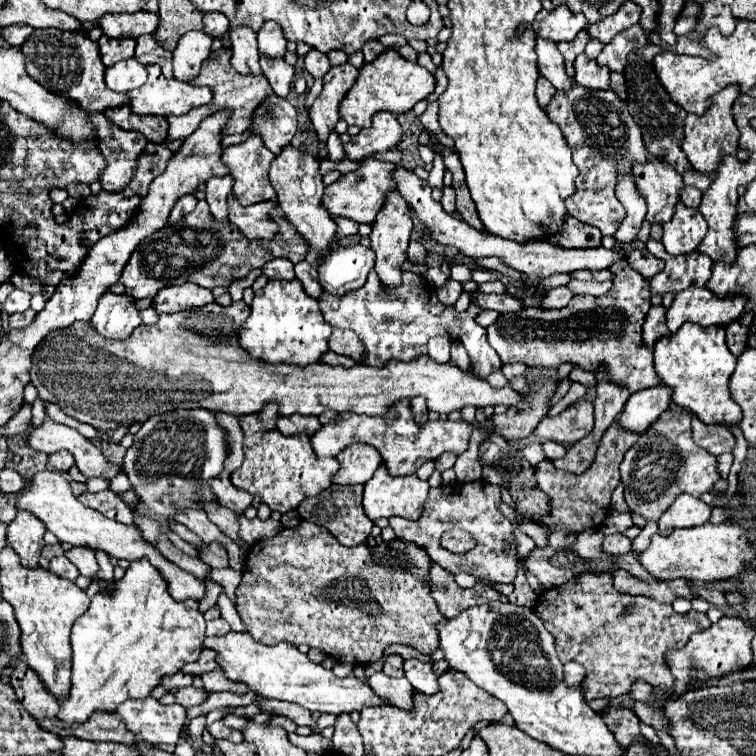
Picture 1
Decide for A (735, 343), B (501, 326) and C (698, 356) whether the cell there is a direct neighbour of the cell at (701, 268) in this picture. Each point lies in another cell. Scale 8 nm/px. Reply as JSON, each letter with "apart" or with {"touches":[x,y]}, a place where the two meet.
{"A":"apart","B":{"touches":[648,288]},"C":"apart"}

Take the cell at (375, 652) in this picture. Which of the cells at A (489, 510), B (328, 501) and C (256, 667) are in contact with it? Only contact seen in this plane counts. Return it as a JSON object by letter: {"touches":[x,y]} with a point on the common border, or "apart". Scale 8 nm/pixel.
{"A":{"touches":[416,545]},"B":{"touches":[332,534]},"C":{"touches":[270,644]}}

